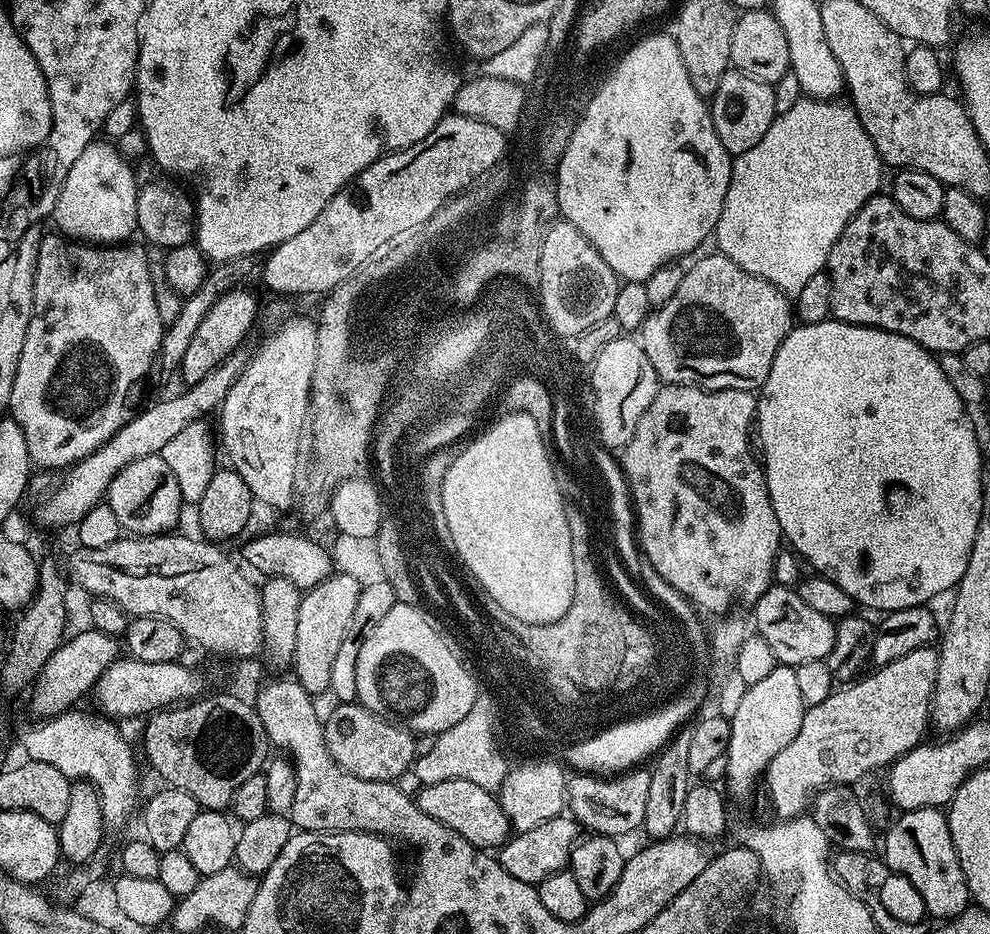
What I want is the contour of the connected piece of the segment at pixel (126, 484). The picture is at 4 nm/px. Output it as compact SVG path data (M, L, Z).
M147 456L138 458L138 462L130 462L130 466L123 468L118 478L110 482L106 502L110 510L114 510L121 529L133 537L171 533L180 520L180 508L185 507L178 482L161 456Z

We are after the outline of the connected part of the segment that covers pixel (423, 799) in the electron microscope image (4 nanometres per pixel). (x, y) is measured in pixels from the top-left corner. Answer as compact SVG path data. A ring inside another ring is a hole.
M463 778L425 784L414 799L424 814L430 814L430 818L438 818L438 822L466 838L466 842L470 842L475 848L499 849L510 839L513 831L512 823L508 821L506 810L502 810L497 793L488 792L475 782L465 782Z

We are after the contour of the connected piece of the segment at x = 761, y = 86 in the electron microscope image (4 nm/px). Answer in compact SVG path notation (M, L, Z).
M729 70L722 74L718 90L710 98L710 111L714 130L722 146L726 146L729 156L738 157L750 150L750 146L758 146L758 142L762 142L762 134L766 134L766 130L770 130L770 126L776 121L774 87L741 72Z

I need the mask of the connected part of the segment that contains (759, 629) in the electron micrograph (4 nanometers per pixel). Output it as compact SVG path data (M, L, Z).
M769 586L756 599L754 608L755 631L762 638L766 638L781 665L795 666L802 662L827 660L834 650L837 621L819 610L814 610L814 606L802 600L799 591L788 586Z

